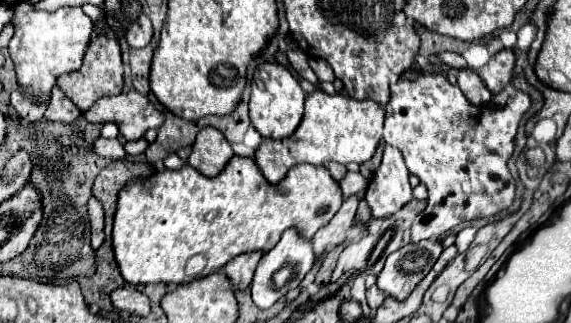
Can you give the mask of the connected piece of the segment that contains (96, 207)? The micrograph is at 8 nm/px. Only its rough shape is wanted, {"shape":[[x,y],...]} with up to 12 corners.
{"shape":[[91,197],[89,223],[91,245],[97,249],[103,243],[103,205]]}

